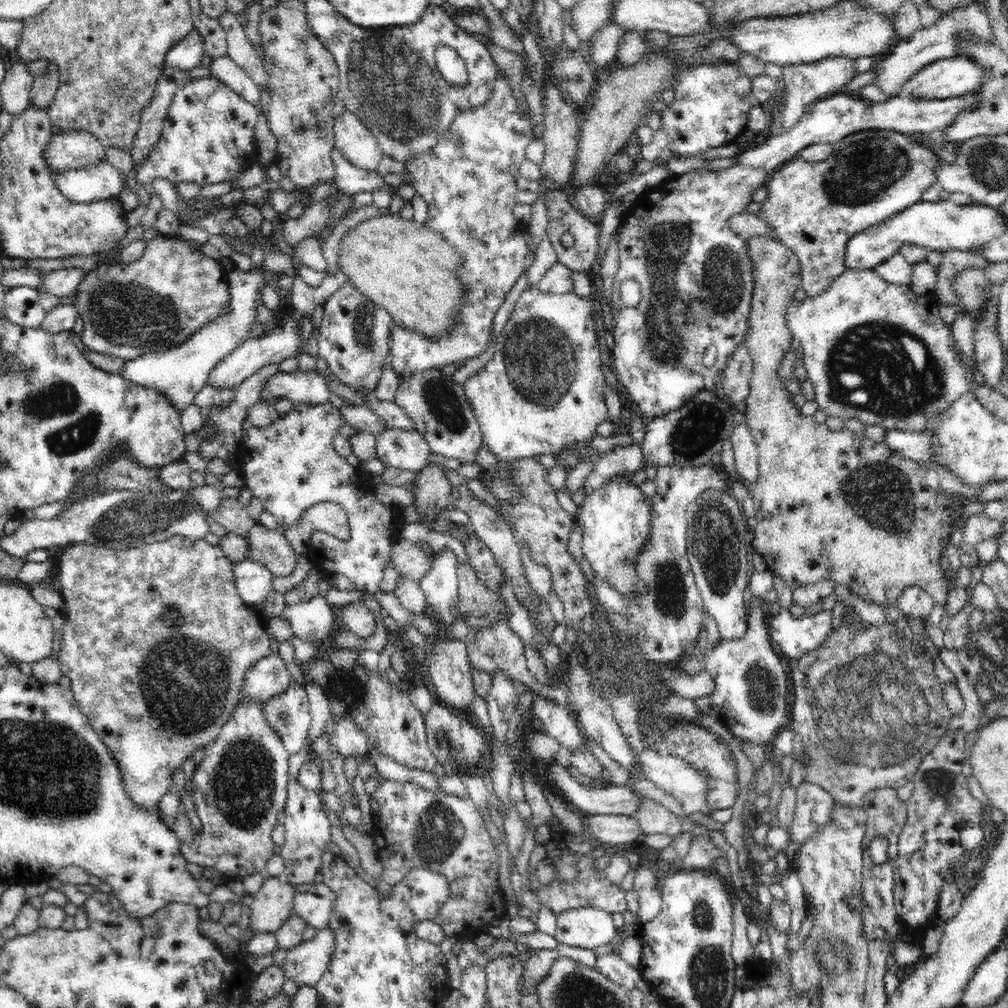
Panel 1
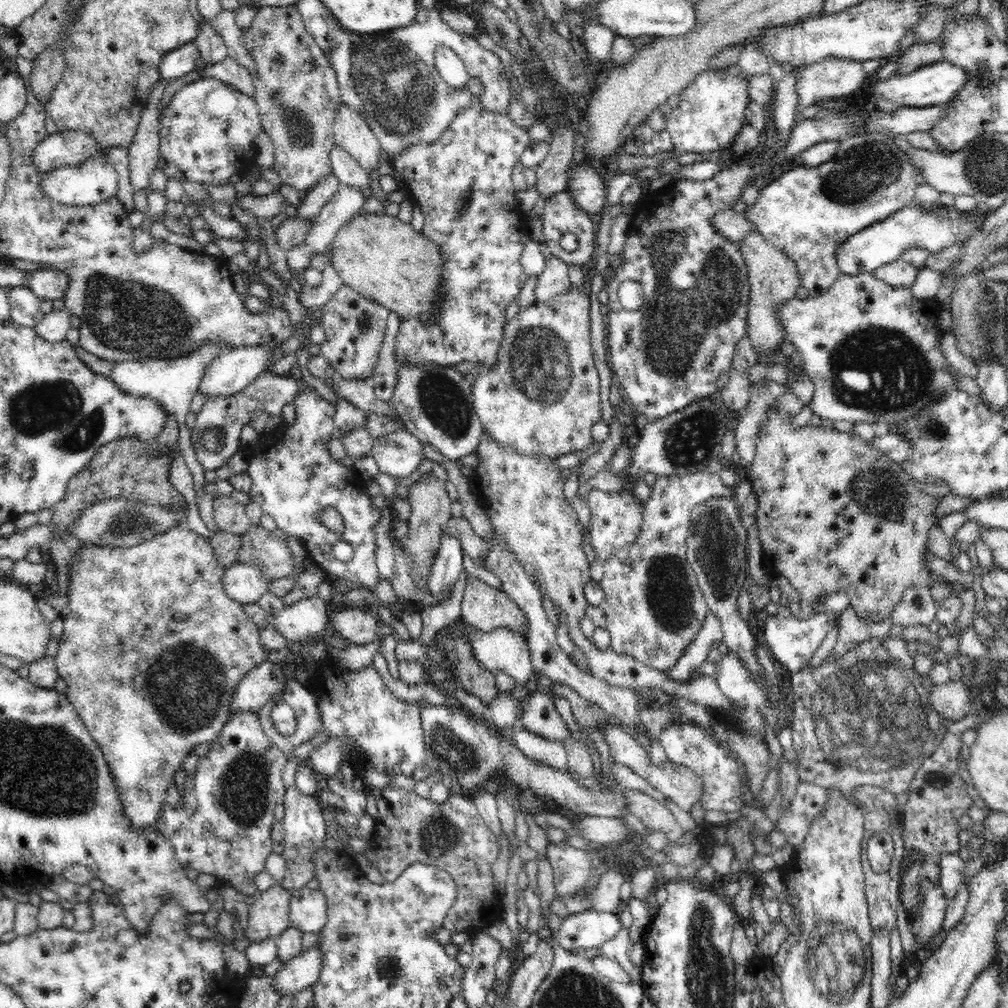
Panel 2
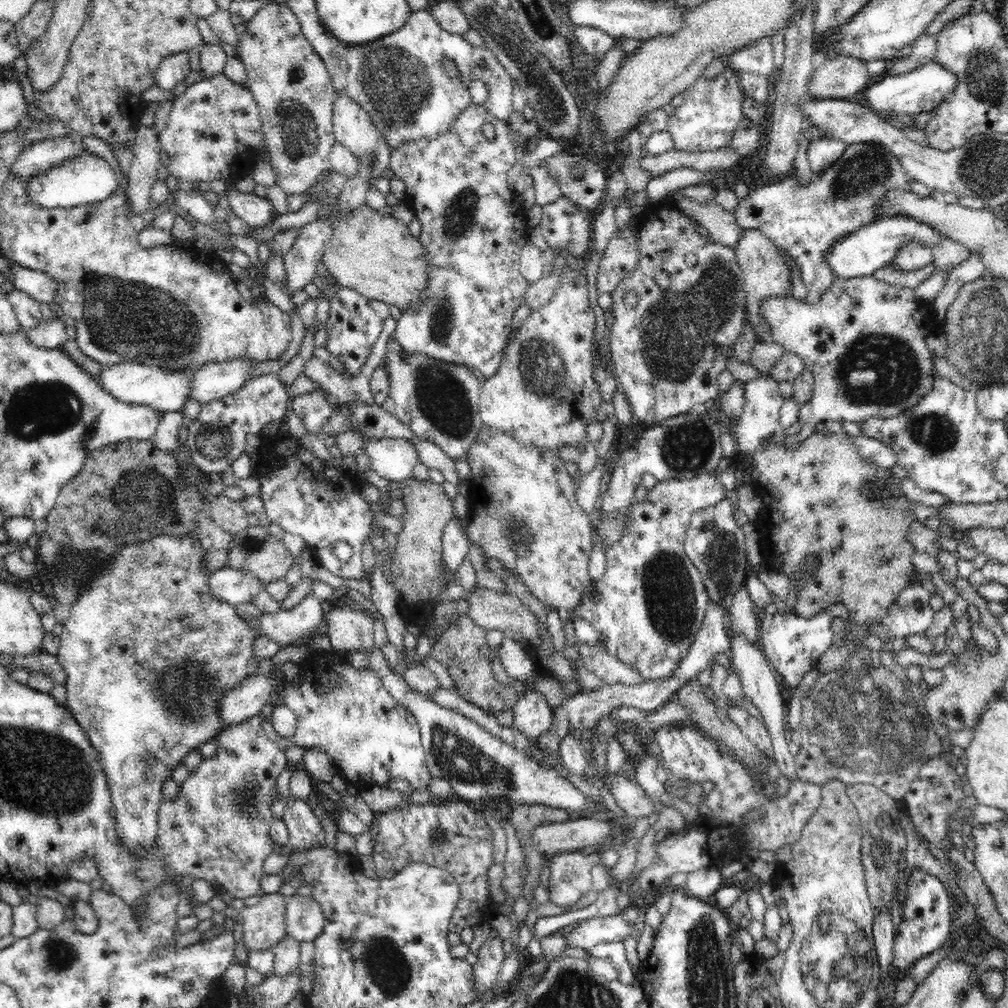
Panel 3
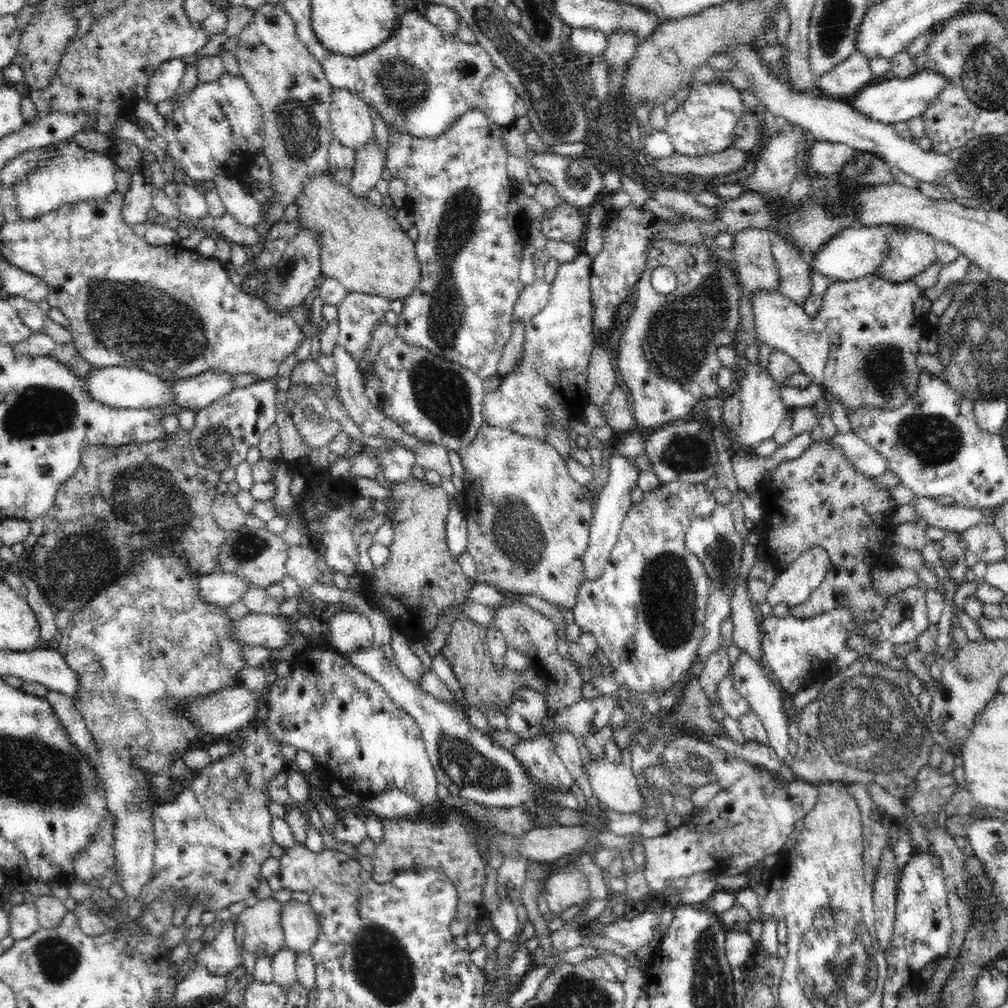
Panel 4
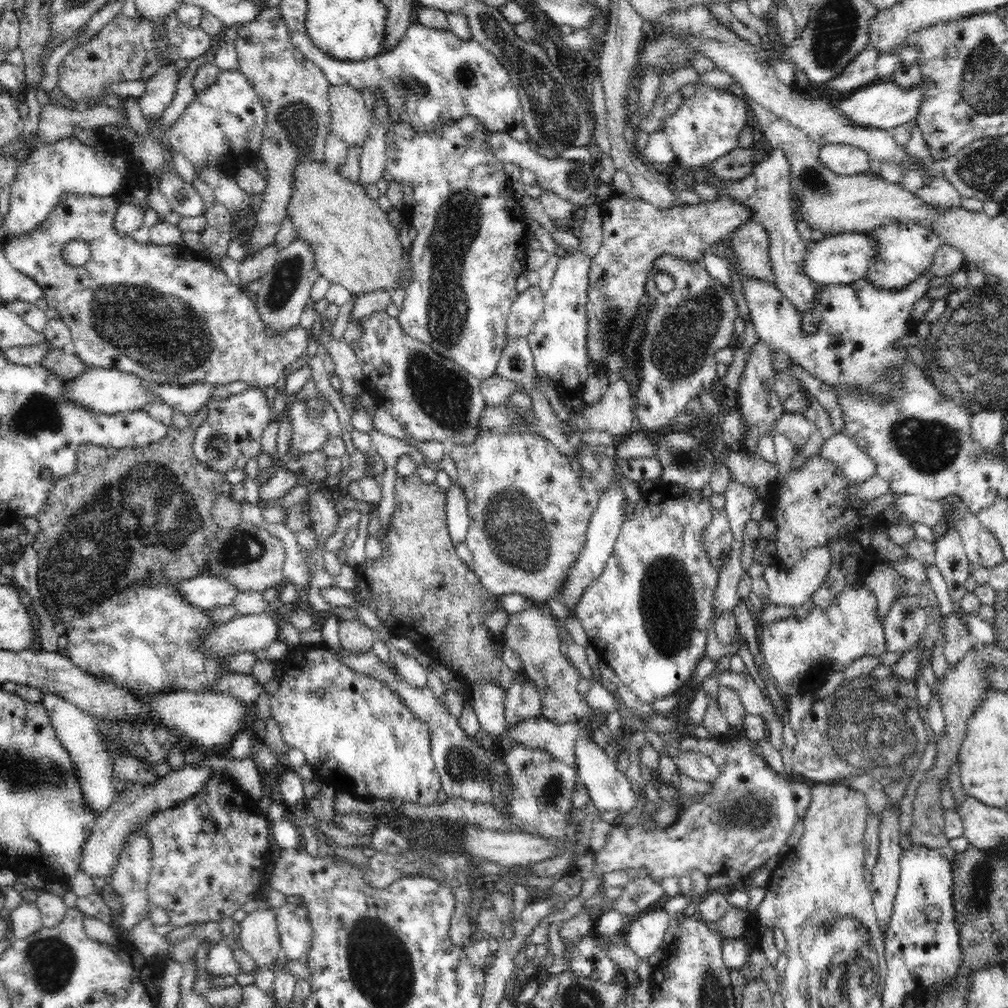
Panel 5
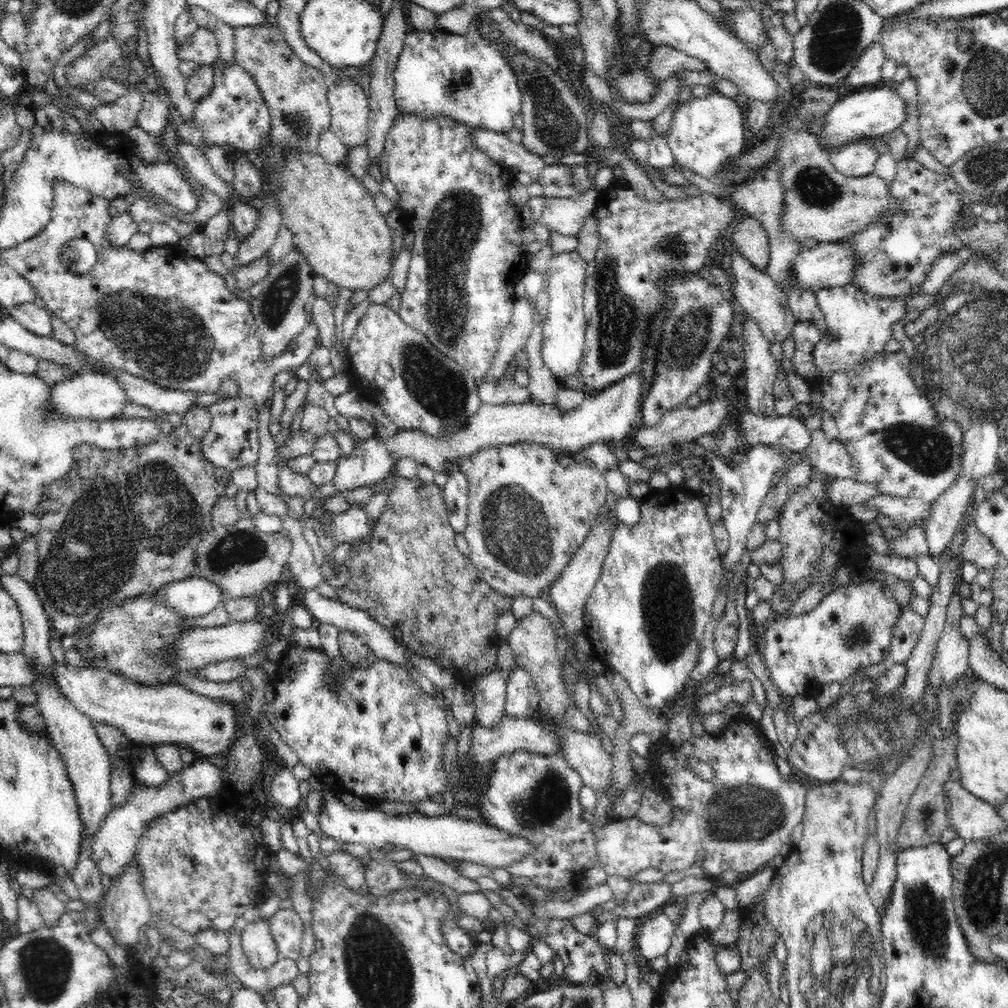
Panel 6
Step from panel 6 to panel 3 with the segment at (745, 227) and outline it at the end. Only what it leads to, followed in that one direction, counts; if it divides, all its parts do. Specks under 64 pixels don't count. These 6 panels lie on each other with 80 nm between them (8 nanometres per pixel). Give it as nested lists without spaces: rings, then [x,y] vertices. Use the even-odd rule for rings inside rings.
[[[743,230],[740,234],[738,244],[735,246],[736,261],[742,267],[744,273],[744,291],[746,291],[746,312],[749,323],[756,333],[757,341],[762,342],[764,336],[770,334],[770,327],[766,325],[763,319],[763,303],[766,298],[774,296],[790,297],[790,267],[784,263],[782,255],[774,243],[763,233],[758,230]]]

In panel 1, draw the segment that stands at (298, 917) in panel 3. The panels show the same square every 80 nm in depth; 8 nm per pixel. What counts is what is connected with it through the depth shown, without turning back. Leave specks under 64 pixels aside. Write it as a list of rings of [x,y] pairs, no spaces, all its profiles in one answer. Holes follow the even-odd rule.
[[[324,882],[304,883],[294,886],[292,913],[302,917],[306,926],[320,930],[328,925],[336,893]]]

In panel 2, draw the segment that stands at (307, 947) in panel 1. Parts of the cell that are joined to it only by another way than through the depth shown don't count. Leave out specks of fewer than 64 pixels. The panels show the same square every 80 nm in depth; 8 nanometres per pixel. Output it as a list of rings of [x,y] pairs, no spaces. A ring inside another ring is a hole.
[[[318,944],[291,958],[274,975],[274,987],[277,989],[279,999],[283,995],[295,996],[300,990],[311,988],[320,978],[321,968],[322,951]]]

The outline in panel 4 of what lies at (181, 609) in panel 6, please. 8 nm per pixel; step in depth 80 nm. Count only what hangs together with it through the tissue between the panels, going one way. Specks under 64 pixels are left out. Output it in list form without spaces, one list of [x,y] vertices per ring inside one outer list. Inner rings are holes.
[[[218,567],[211,574],[198,576],[198,595],[206,603],[221,607],[240,602],[249,588],[242,578],[222,572]]]

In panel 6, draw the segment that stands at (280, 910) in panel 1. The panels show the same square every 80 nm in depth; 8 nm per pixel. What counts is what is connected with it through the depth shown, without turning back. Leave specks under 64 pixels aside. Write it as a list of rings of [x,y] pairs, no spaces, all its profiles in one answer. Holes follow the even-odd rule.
[[[270,919],[248,921],[241,934],[241,945],[250,961],[250,967],[270,968],[279,957],[270,928]]]

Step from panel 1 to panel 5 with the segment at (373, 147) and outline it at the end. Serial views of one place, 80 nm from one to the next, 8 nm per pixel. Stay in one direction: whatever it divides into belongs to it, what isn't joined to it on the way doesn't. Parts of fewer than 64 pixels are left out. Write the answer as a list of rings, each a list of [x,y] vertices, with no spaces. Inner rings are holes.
[[[346,84],[338,87],[331,86],[329,89],[329,100],[331,103],[331,133],[339,136],[349,147],[361,147],[365,143],[368,132],[370,132],[371,118],[361,92]]]

